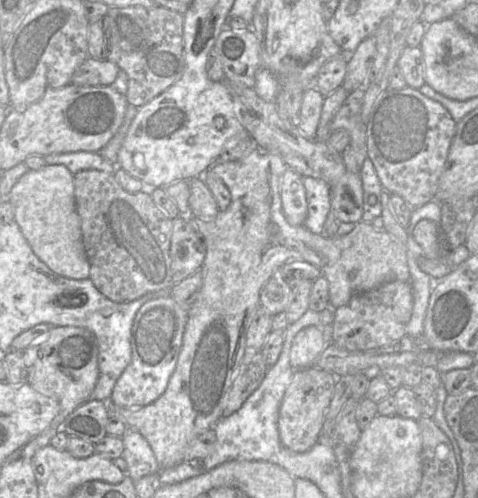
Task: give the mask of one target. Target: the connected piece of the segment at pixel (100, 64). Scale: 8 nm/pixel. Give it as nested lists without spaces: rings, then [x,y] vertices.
[[[88,56],[73,74],[71,83],[77,86],[110,86],[119,71],[120,68],[108,59]]]

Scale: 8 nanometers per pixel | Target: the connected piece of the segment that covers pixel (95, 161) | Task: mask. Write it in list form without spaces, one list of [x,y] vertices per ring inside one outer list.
[[[97,152],[55,153],[44,156],[47,165],[64,165],[72,175],[83,170],[98,170],[114,175],[116,166],[104,160]]]

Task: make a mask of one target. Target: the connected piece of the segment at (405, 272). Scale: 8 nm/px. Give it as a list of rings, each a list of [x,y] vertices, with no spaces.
[[[258,147],[243,157],[239,161],[231,161],[227,163],[215,163],[210,167],[210,171],[214,173],[221,181],[226,185],[231,194],[231,203],[229,207],[224,211],[219,211],[213,219],[201,219],[192,215],[187,215],[189,222],[193,225],[198,234],[201,233],[201,237],[206,247],[206,257],[204,263],[199,271],[202,274],[203,286],[196,299],[196,301],[188,309],[188,320],[183,333],[182,345],[178,355],[178,360],[174,372],[172,373],[166,390],[164,393],[156,399],[154,402],[137,408],[125,408],[125,407],[113,407],[109,404],[110,412],[120,416],[121,420],[127,425],[127,428],[133,428],[137,430],[149,443],[160,469],[170,468],[177,464],[184,462],[185,451],[193,441],[203,431],[213,428],[213,426],[222,417],[222,411],[227,394],[231,388],[233,378],[238,370],[238,367],[242,361],[242,358],[247,350],[246,347],[246,335],[248,332],[249,323],[260,306],[260,292],[264,284],[271,277],[273,272],[282,267],[288,261],[303,260],[311,263],[321,270],[323,275],[329,283],[329,296],[330,305],[337,308],[343,306],[349,302],[351,297],[357,292],[365,292],[373,290],[380,285],[399,280],[410,281],[410,271],[407,262],[406,246],[395,240],[385,229],[375,229],[371,223],[360,221],[354,227],[354,229],[344,236],[326,237],[321,234],[315,234],[308,230],[304,225],[292,226],[290,225],[282,211],[282,201],[280,195],[280,183],[282,176],[288,166],[277,155],[269,153],[267,150]]]

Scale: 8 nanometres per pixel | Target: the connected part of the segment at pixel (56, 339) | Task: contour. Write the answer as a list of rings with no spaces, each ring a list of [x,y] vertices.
[[[57,326],[23,350],[23,353],[25,364],[31,373],[29,384],[41,394],[57,400],[60,405],[59,412],[50,425],[22,447],[20,458],[31,460],[39,449],[50,444],[65,418],[90,399],[99,376],[98,345],[95,335],[86,328]]]

